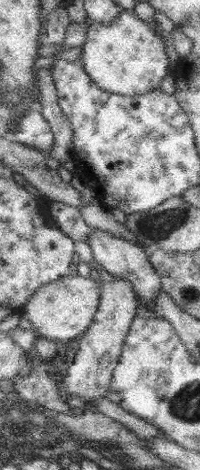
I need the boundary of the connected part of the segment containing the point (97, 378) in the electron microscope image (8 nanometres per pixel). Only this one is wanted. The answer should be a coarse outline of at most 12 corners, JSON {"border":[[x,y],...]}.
{"border":[[129,279],[102,284],[96,321],[77,341],[60,392],[107,397],[137,318]]}

